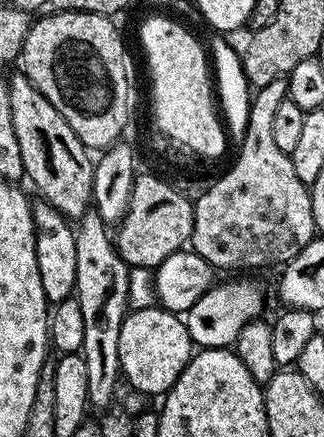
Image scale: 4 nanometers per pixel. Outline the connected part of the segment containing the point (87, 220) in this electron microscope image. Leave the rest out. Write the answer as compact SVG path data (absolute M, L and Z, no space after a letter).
M88 210L79 217L74 230L77 278L73 296L81 306L81 323L85 326L81 355L85 358L85 371L89 377L87 403L92 409L107 408L116 403L115 387L121 384L117 338L121 338L121 322L129 311L129 265L119 257L109 226L99 212Z

